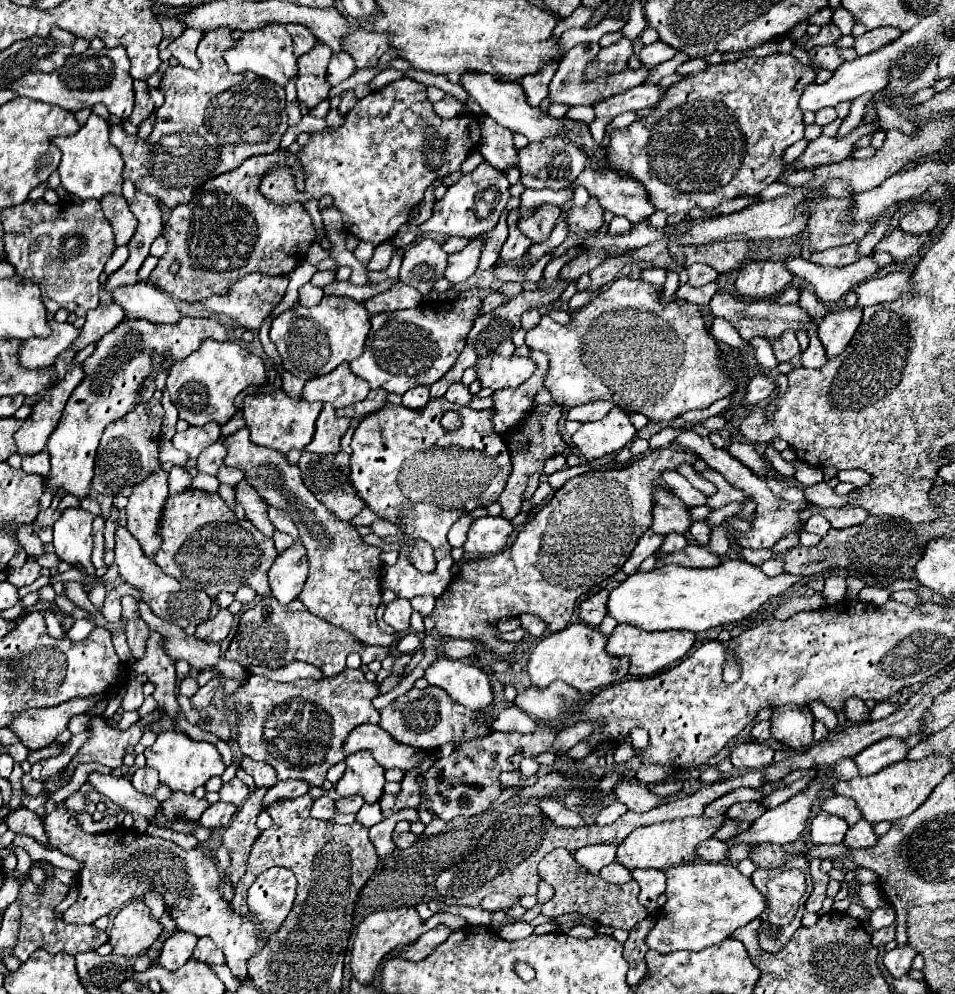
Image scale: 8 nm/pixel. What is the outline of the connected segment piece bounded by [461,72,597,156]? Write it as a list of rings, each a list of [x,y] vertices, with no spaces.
[[[463,72],[461,74],[461,86],[469,92],[469,96],[481,106],[481,110],[491,116],[497,124],[509,128],[511,132],[521,132],[525,134],[529,140],[539,142],[547,136],[555,136],[559,134],[561,128],[567,128],[571,132],[571,138],[575,140],[575,144],[583,146],[585,152],[589,156],[595,156],[595,144],[593,138],[589,134],[589,128],[585,124],[577,124],[577,122],[567,122],[567,120],[555,120],[551,118],[547,112],[541,112],[541,108],[531,108],[525,100],[525,92],[521,88],[519,82],[503,82],[503,80],[495,80],[493,76],[487,76],[485,72]]]

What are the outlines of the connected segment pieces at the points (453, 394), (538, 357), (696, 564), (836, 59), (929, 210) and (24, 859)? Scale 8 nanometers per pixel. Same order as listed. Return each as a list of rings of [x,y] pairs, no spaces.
[[[459,382],[459,384],[451,384],[451,386],[449,386],[449,390],[447,390],[445,398],[447,398],[449,402],[459,404],[459,406],[467,406],[467,404],[471,402],[473,394],[469,392],[469,388],[467,388],[467,386],[463,386],[463,384]]]
[[[531,352],[531,358],[537,362],[535,376],[531,376],[527,382],[523,382],[517,390],[505,388],[499,392],[493,392],[493,424],[497,434],[509,432],[533,406],[533,394],[543,386],[543,376],[547,372],[549,358],[543,352]]]
[[[691,544],[685,550],[673,554],[659,554],[659,558],[663,558],[665,564],[679,564],[687,568],[715,568],[723,562],[717,554],[709,552],[699,544]]]
[[[821,46],[821,48],[813,48],[809,50],[811,58],[815,60],[815,64],[823,66],[823,68],[829,68],[829,70],[835,70],[839,64],[843,64],[843,58],[841,58],[841,48],[839,46]]]
[[[915,202],[913,210],[901,218],[901,228],[913,236],[929,234],[939,220],[939,210],[933,202]]]
[[[13,844],[13,852],[15,852],[15,854],[17,854],[17,858],[19,858],[19,864],[17,864],[17,870],[19,870],[19,878],[17,878],[17,882],[19,882],[19,884],[23,884],[23,882],[27,880],[27,874],[29,874],[31,858],[27,856],[27,852],[25,852],[25,850],[17,848],[15,844]]]

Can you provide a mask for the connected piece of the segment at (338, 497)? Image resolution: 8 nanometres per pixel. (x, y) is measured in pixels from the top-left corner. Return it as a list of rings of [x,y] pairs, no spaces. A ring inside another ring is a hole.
[[[301,452],[299,458],[299,468],[303,474],[303,482],[309,490],[313,490],[315,498],[319,502],[323,502],[339,520],[353,520],[363,508],[363,500],[359,500],[359,494],[355,492],[355,488],[351,488],[351,480],[349,480],[349,454],[347,452],[337,452],[337,454],[315,454],[315,452]]]

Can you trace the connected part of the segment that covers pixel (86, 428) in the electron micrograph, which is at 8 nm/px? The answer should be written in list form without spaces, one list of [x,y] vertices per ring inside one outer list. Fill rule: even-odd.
[[[125,318],[123,322],[119,322],[119,328],[103,336],[95,346],[95,352],[83,362],[85,378],[73,390],[59,426],[49,436],[47,450],[51,456],[51,474],[45,480],[47,488],[53,492],[57,492],[57,488],[65,488],[67,494],[75,494],[77,498],[87,496],[93,478],[95,452],[103,430],[111,422],[123,418],[133,410],[141,396],[145,380],[155,380],[159,372],[167,372],[177,360],[183,360],[185,356],[195,352],[205,338],[225,342],[229,334],[213,318],[181,318],[173,326]],[[153,354],[163,356],[161,370],[153,366]]]

